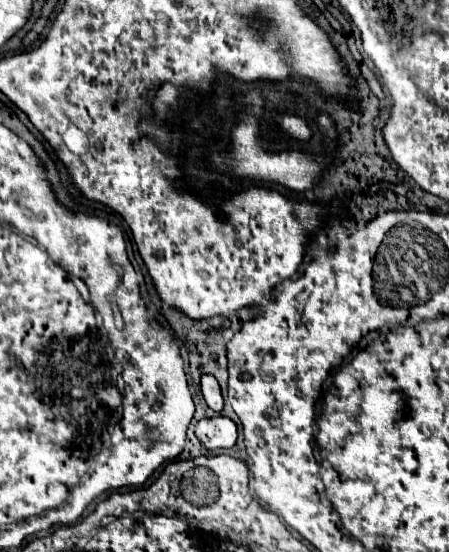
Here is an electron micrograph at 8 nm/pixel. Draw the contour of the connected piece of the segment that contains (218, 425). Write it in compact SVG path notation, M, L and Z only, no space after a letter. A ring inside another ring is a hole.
M224 415L204 417L196 425L196 437L202 441L206 449L230 449L236 445L238 427L232 419Z

